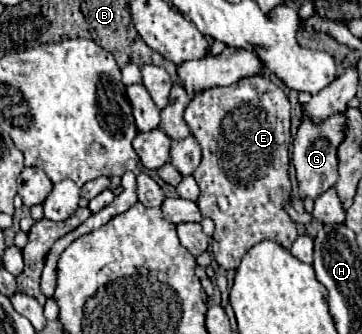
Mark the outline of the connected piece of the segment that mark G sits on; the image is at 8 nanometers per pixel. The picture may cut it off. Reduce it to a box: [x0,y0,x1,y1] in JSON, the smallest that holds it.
[293,112,345,198]

